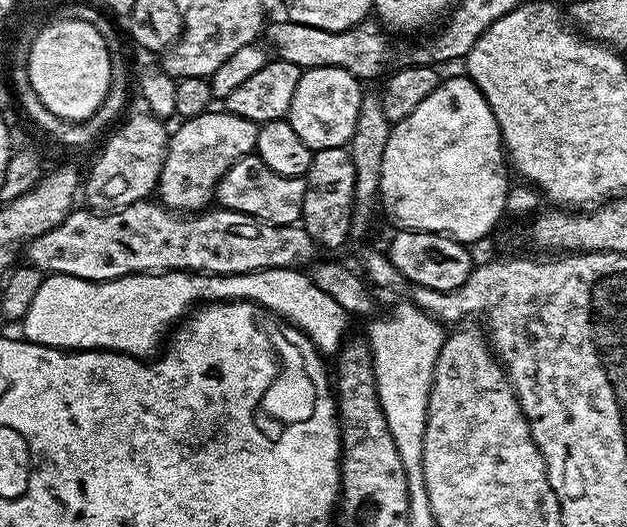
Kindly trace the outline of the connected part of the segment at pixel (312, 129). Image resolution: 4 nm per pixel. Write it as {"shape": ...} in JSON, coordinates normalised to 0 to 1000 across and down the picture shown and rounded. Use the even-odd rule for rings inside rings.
{"shape":[[[531,125],[501,129],[480,139],[475,167],[469,173],[469,190],[463,190],[456,230],[463,235],[463,243],[469,243],[469,250],[475,250],[475,260],[482,264],[482,273],[488,273],[488,281],[502,288],[520,281],[553,279],[557,266],[565,258],[565,235],[571,235],[571,205],[577,184],[574,163],[577,163],[576,150],[545,129]]]}

